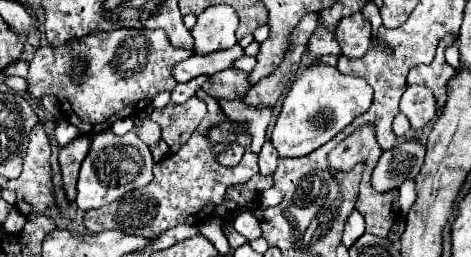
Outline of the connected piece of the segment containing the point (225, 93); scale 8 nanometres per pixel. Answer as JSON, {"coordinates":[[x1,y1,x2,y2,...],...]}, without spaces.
{"coordinates":[[224,69,222,73,208,77,208,81,202,85,202,89,212,97,242,99,242,95,250,89,248,73,238,71,238,69]]}

